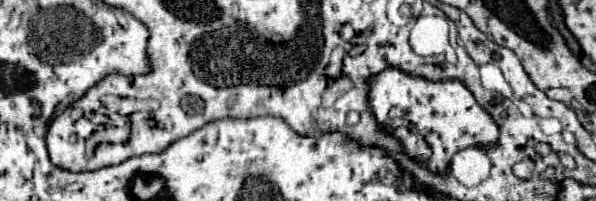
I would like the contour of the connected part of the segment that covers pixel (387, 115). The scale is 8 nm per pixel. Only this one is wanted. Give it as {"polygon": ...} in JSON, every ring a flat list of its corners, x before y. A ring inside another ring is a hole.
{"polygon":[[388,67,378,75,368,79,368,103,378,125,400,141,404,153,426,165,432,173,446,173,452,157,468,147,490,149,498,141,498,125,494,119,478,105,474,95,458,79,430,81,426,77,414,77,396,67],[410,77,410,81,402,81],[420,143,426,143,430,157,424,159,418,153]]}

